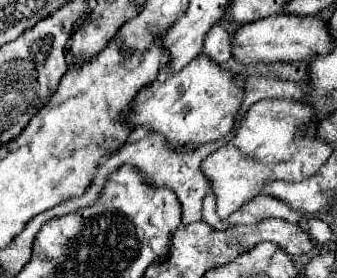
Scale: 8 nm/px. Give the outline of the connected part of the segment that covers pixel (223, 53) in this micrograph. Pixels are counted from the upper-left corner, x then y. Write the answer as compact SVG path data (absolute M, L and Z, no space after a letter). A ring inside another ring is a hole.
M220 25L212 27L206 35L202 55L208 55L218 63L226 63L232 57L232 33Z

